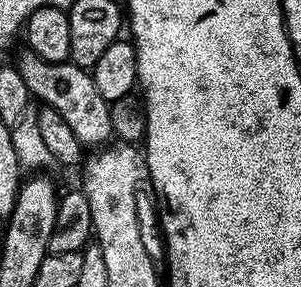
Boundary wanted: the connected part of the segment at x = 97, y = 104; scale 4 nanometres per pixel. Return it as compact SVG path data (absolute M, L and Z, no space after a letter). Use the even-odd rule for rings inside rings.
M29 48L23 49L23 54L16 59L16 65L20 76L24 76L24 84L28 84L28 92L35 99L41 100L45 105L56 108L68 128L80 140L83 147L98 148L109 143L112 138L112 116L110 115L110 103L100 96L96 88L96 80L93 73L87 67L77 66L72 61L49 62L40 60L36 52Z

